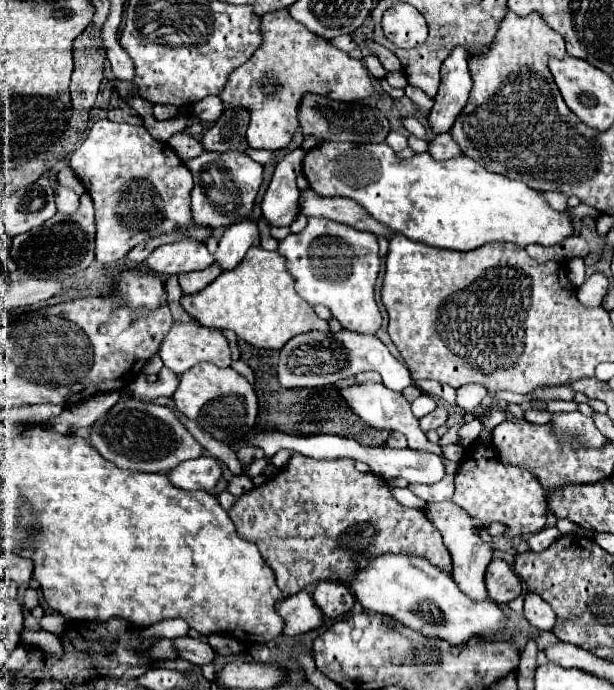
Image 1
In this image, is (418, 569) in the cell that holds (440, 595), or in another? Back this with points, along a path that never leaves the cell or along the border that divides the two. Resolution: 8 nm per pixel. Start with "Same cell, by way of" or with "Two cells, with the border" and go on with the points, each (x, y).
Same cell, by way of (426, 584)

